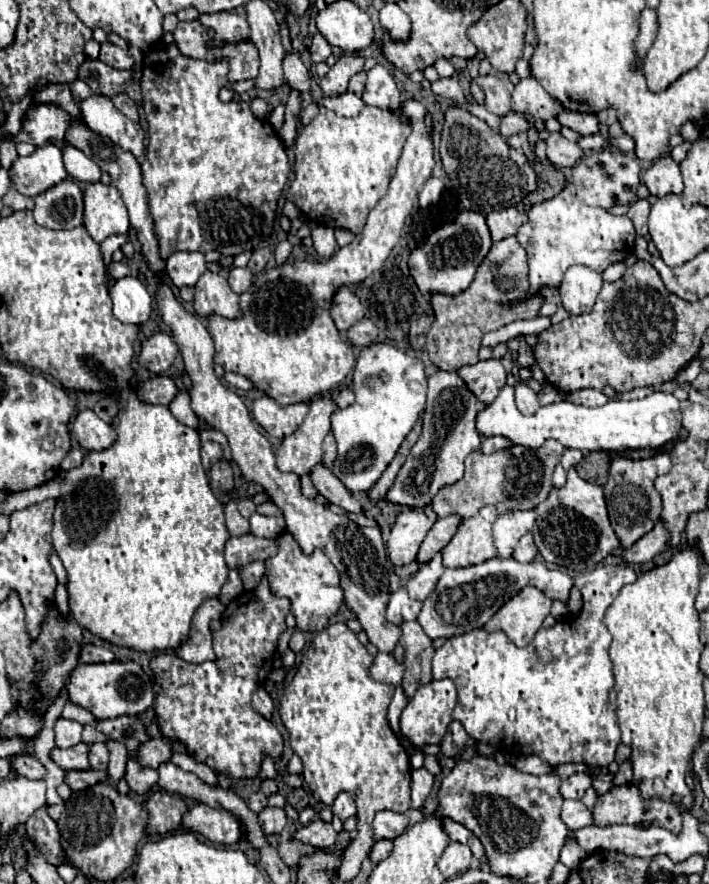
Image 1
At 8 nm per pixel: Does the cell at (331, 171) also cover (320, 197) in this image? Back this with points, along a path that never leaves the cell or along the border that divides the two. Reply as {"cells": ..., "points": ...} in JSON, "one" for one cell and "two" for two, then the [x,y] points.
{"cells":"one","points":[[336,194]]}

